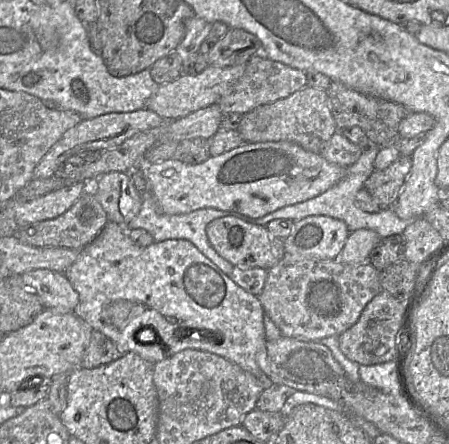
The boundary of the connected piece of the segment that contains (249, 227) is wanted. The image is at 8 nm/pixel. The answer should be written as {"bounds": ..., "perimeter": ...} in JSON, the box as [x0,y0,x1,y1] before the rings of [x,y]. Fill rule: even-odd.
{"bounds":[206,216,285,270],"perimeter":[[[226,216],[212,220],[206,227],[206,234],[214,250],[236,267],[269,270],[285,255],[284,239],[273,236],[266,226],[250,223],[238,217]]]}

